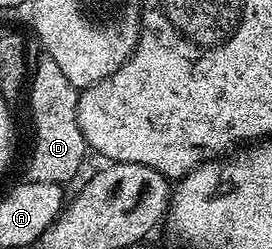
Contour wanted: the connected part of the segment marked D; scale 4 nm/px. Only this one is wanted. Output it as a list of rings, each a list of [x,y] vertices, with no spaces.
[[[41,55],[37,66],[32,66],[27,97],[29,93],[29,113],[33,116],[33,154],[23,174],[24,180],[64,186],[65,181],[71,180],[80,171],[87,146],[77,122],[78,92],[74,85],[67,83],[67,75],[63,75],[55,59]]]

